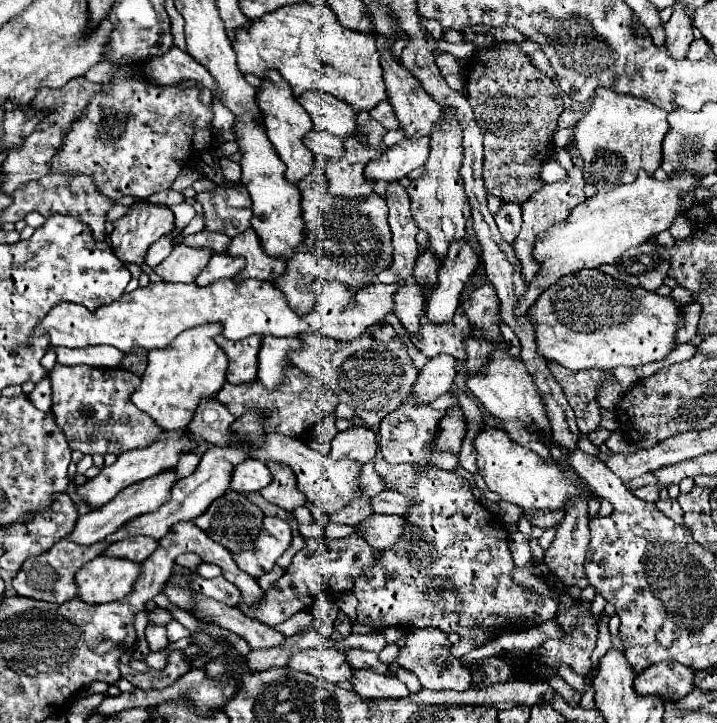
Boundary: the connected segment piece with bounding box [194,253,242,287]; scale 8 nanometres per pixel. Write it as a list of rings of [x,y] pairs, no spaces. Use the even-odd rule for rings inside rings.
[[[216,253],[208,265],[204,267],[204,271],[196,277],[196,285],[204,287],[204,285],[210,285],[212,281],[216,279],[224,279],[224,277],[236,277],[242,269],[242,257],[230,257],[226,253]]]

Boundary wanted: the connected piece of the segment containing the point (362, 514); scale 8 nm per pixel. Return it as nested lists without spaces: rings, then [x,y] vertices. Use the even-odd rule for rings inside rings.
[[[356,497],[350,505],[346,505],[346,509],[334,513],[330,519],[336,523],[342,523],[342,525],[356,525],[370,515],[372,515],[372,509],[368,503],[368,497]]]

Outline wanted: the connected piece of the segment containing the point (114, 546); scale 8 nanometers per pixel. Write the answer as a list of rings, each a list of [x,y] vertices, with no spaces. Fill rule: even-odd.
[[[126,537],[126,539],[120,539],[116,543],[110,543],[104,553],[110,557],[130,559],[130,561],[142,563],[154,553],[156,545],[158,543],[152,537]]]

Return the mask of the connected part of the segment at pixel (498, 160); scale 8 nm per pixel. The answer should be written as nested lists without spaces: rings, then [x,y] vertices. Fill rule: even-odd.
[[[516,43],[490,45],[488,49],[480,49],[468,61],[468,101],[474,109],[476,121],[484,133],[484,185],[488,193],[494,193],[504,203],[524,203],[528,197],[542,187],[540,169],[546,159],[554,157],[552,135],[556,129],[556,121],[564,111],[562,97],[558,87],[550,77],[542,75],[528,59],[526,53],[518,49]]]

